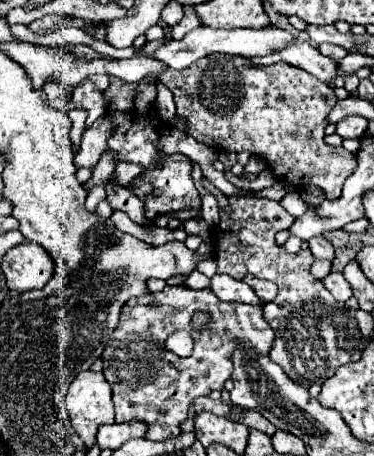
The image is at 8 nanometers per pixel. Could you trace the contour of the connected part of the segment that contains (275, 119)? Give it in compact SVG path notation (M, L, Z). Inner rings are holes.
M216 53L204 57L202 61L196 61L186 69L180 71L168 69L166 73L160 73L158 79L172 91L176 103L176 115L186 119L188 135L192 135L196 141L216 151L236 151L236 153L250 151L252 155L262 157L266 161L266 167L272 173L276 173L280 181L292 183L296 187L316 185L326 193L330 201L338 199L344 181L350 177L350 173L354 173L356 165L354 155L324 143L326 115L338 101L334 89L298 67L290 65L284 65L284 69L276 69L276 65L256 67L244 57L228 59Z

